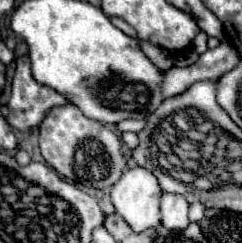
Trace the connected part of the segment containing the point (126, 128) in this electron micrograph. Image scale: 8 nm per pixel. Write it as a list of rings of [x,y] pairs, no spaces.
[[[122,120],[116,124],[118,132],[134,132],[134,134],[138,134],[144,126],[146,126],[144,120]]]

